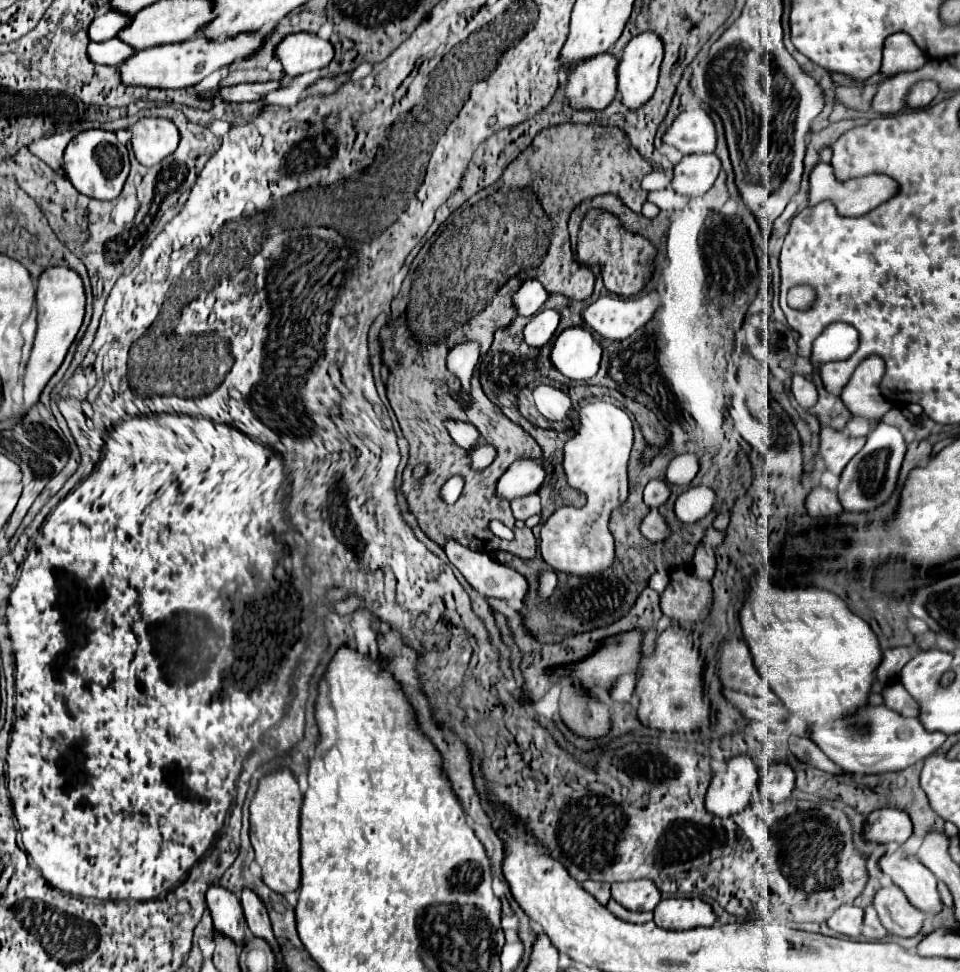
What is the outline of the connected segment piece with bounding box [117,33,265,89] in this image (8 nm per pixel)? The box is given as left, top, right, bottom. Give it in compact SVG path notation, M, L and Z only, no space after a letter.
M261 33L255 35L237 35L233 39L223 41L209 41L201 35L195 35L187 41L173 43L173 45L159 45L149 47L143 51L135 51L131 59L125 59L117 69L121 83L127 87L149 87L149 89L185 89L193 87L199 81L203 81L209 73L213 73L219 67L231 65L235 59L247 57L255 53L263 45Z

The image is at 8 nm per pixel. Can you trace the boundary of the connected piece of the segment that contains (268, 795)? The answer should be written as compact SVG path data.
M281 767L279 771L259 779L257 791L249 805L251 821L251 845L255 849L255 861L261 865L263 881L277 893L295 891L301 881L301 841L299 841L299 811L303 795L291 769Z

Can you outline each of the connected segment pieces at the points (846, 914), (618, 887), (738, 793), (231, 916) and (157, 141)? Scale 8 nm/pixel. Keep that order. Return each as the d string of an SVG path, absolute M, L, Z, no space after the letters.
M843 905L839 907L831 919L827 921L827 925L847 937L857 939L861 935L861 923L863 923L863 909L855 907L855 905Z
M647 879L613 883L611 895L617 903L621 903L629 911L653 911L661 901L659 889L655 887L655 883Z
M737 755L733 757L725 771L715 773L705 807L709 813L719 817L729 817L747 807L753 789L759 783L759 767L753 757Z
M213 883L207 889L205 897L207 897L207 907L211 911L211 917L213 917L213 927L219 933L231 937L239 947L243 947L245 917L243 917L243 909L235 893L231 893L219 883Z
M141 119L133 125L131 147L135 159L145 167L153 167L155 163L171 155L177 145L179 131L167 119Z

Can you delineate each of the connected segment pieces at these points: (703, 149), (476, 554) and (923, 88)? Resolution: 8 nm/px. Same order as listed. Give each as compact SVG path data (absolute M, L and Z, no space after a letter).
M703 109L683 111L675 117L663 135L663 143L675 147L683 155L713 153L715 151L715 125Z
M447 541L445 543L445 553L449 557L449 561L463 573L463 577L485 597L497 597L497 599L507 599L507 601L519 601L523 603L525 597L527 597L527 591L529 591L529 581L517 573L515 569L507 567L507 565L501 565L497 563L493 557L489 557L487 553L481 553L481 551L471 551L469 547L457 543L457 541Z
M931 81L915 83L915 87L911 87L911 95L907 95L907 107L927 107L937 93L939 93L937 83Z

